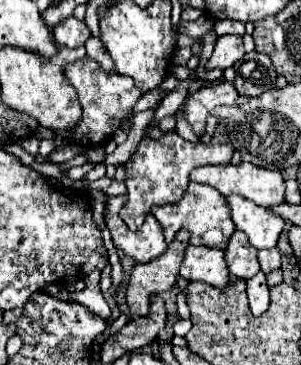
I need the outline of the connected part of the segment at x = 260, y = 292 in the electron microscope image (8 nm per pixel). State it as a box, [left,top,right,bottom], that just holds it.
[247,272,269,316]

